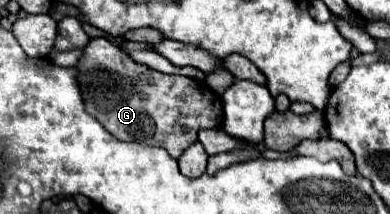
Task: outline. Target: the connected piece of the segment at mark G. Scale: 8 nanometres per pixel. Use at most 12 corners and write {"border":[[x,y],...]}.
{"border":[[93,37],[87,113],[119,141],[177,159],[223,121],[205,83]]}

